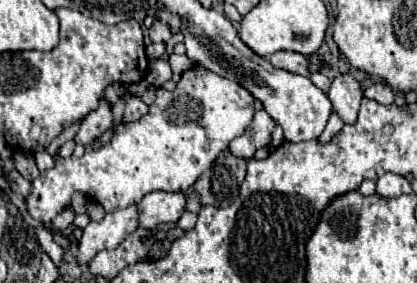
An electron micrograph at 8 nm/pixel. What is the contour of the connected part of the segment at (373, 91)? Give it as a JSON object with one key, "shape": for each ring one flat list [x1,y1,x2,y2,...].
{"shape":[[376,81,376,83,372,83,370,87,366,87,366,89,364,89,364,95,366,95,368,99,374,99,374,101,382,103,382,105,390,105,390,103,394,101,392,89,390,89,386,83,382,83,382,81]]}

